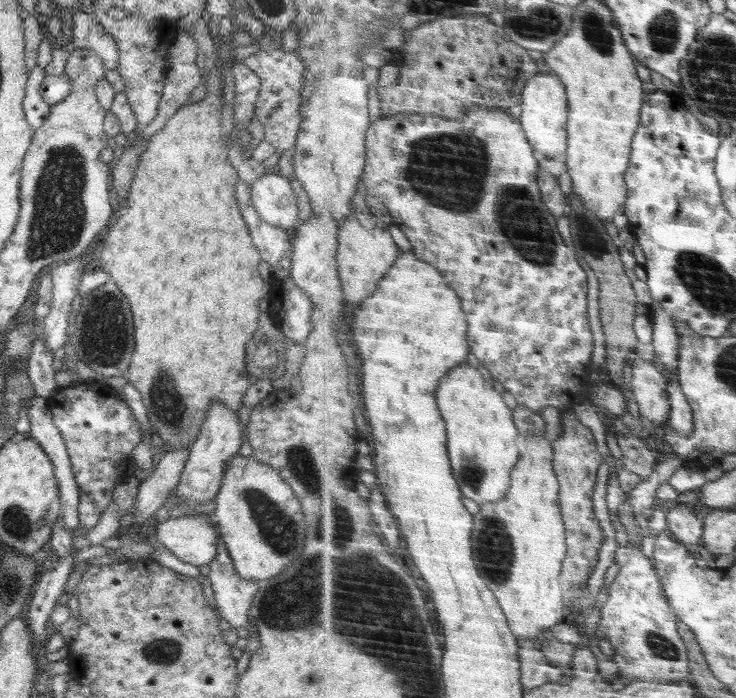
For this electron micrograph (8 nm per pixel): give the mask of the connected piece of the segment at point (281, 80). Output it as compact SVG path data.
M282 48L264 50L248 56L245 63L250 70L260 77L260 90L254 107L253 119L262 124L265 141L275 146L278 152L292 150L295 147L296 135L299 131L302 116L299 113L301 103L300 91L303 87L304 65L294 49L286 51Z

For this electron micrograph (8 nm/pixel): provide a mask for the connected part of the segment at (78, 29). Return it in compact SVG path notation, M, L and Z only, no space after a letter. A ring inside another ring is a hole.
M75 11L73 15L74 34L70 48L90 49L104 61L106 69L117 67L117 44L111 34L104 31L104 27L96 20L95 14Z

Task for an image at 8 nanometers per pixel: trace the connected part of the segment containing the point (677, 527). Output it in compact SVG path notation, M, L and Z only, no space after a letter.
M670 504L666 510L668 529L688 548L703 544L705 521L698 518L694 506Z

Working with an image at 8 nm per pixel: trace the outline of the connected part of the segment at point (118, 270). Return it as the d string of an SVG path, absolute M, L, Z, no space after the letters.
M202 13L186 14L181 17L178 22L178 32L188 32L194 42L196 42L196 66L200 69L203 78L203 90L192 101L188 101L186 106L180 107L165 124L164 128L155 132L147 139L146 150L140 154L137 169L127 195L128 208L124 210L124 214L116 220L116 223L110 225L105 232L100 248L97 250L96 264L106 272L111 282L116 282L116 286L122 290L122 294L128 298L132 314L134 314L133 325L136 332L136 348L132 354L132 362L128 366L127 382L138 389L142 395L142 402L147 408L147 417L152 424L154 432L162 438L163 442L169 444L168 449L188 449L196 440L197 434L200 432L205 414L209 409L212 401L224 403L230 410L238 414L238 409L242 406L242 397L246 394L246 389L250 387L248 381L248 371L246 371L246 351L245 344L249 338L252 338L254 331L259 323L260 301L269 296L270 285L260 277L258 271L258 262L261 257L258 250L254 248L250 232L247 224L240 216L236 198L234 198L234 190L239 181L236 169L232 167L232 163L228 160L227 149L225 148L225 140L223 139L221 122L221 110L223 106L223 90L221 74L217 69L217 56L215 54L215 44L210 35L208 22L202 17Z

